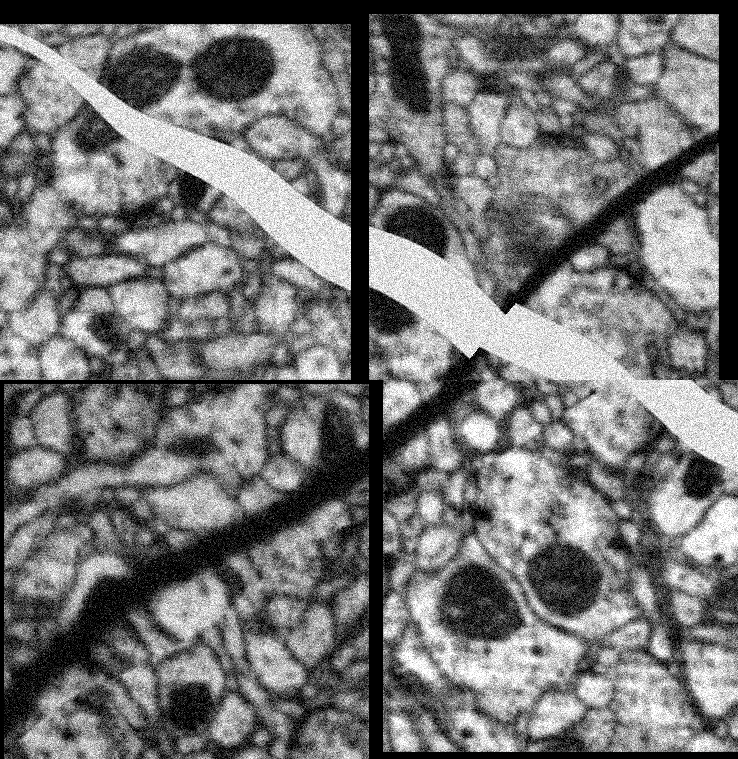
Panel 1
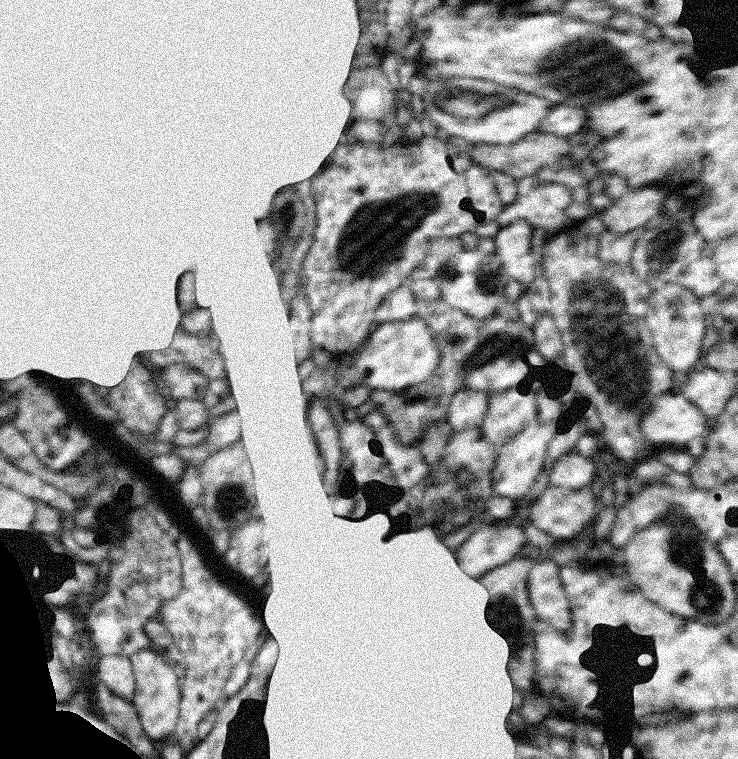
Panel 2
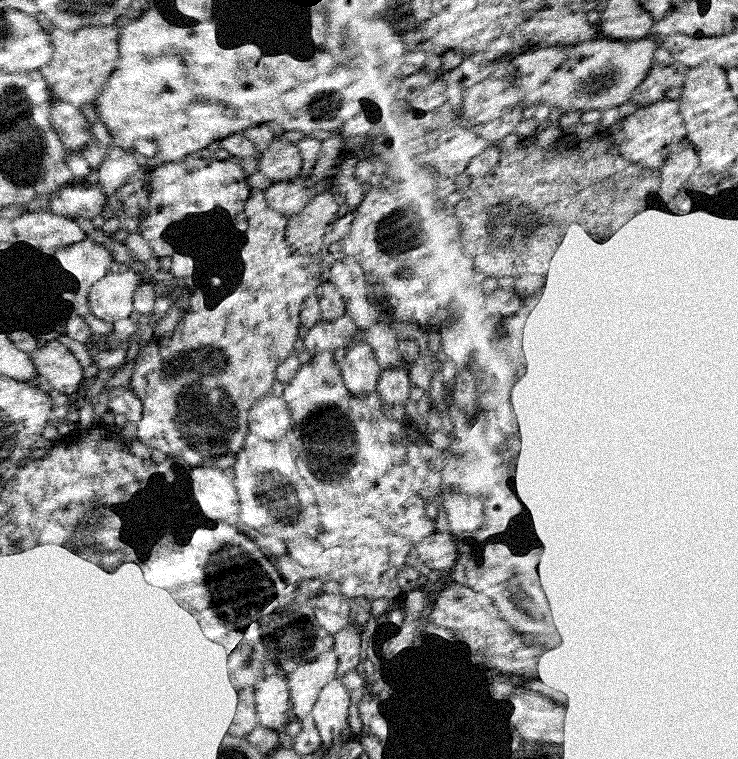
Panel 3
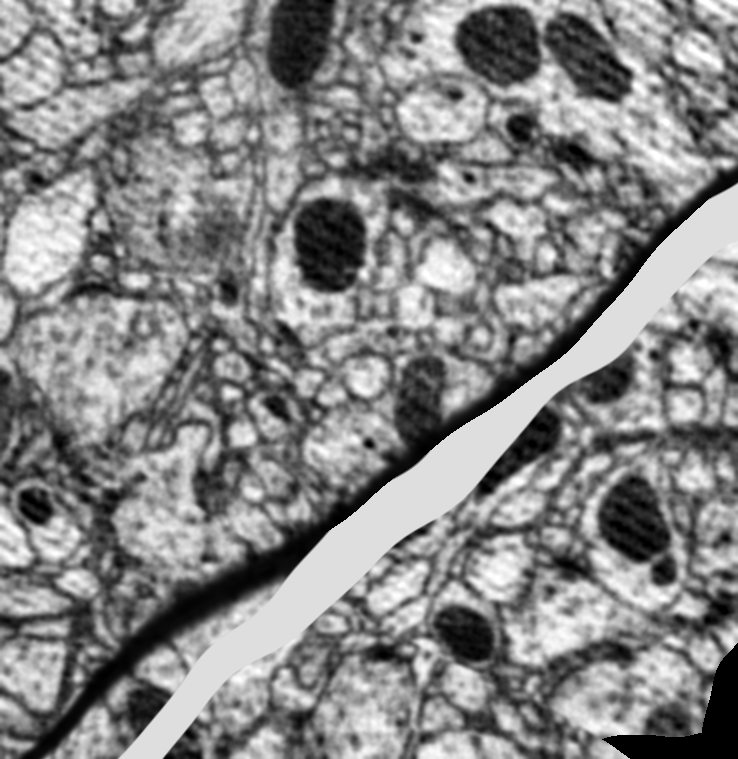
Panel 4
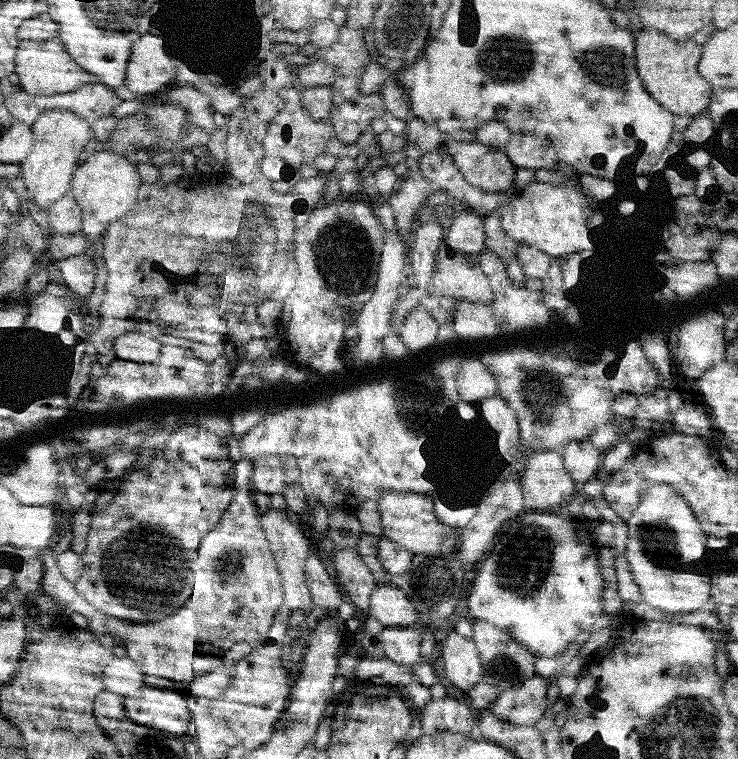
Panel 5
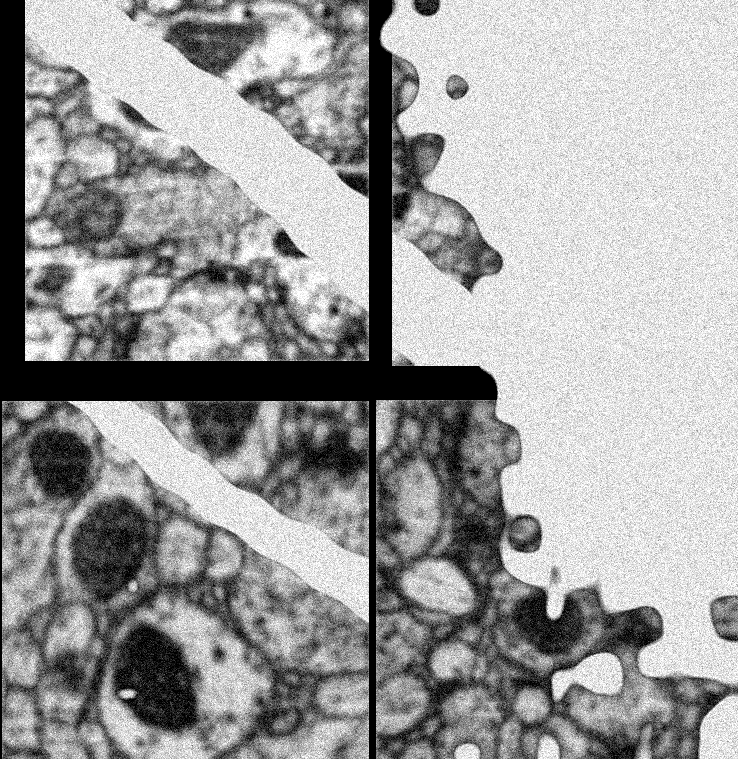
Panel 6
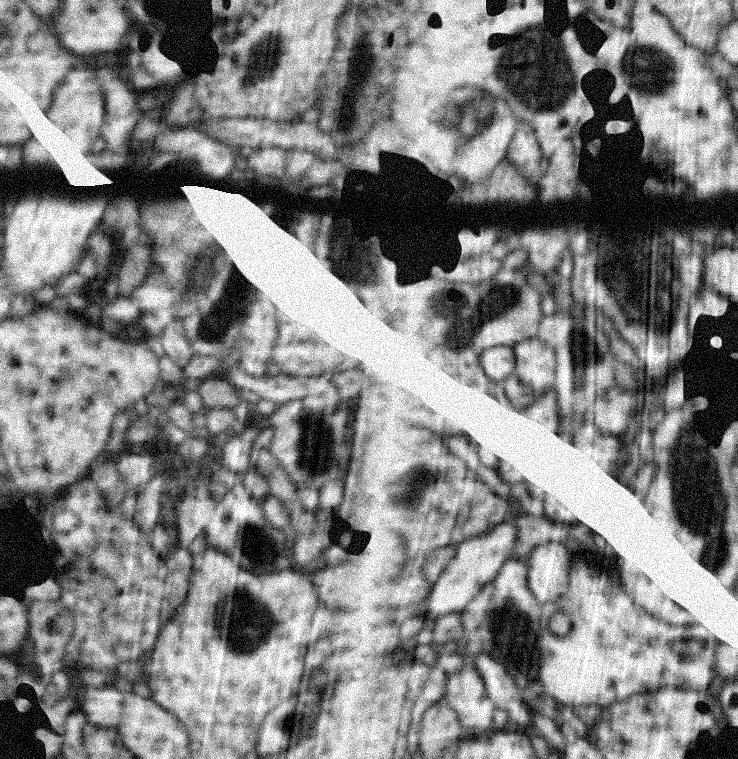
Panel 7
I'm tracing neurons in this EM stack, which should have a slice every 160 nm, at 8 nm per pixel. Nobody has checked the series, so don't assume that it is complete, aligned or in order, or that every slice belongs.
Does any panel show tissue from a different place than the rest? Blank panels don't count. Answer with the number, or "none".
none

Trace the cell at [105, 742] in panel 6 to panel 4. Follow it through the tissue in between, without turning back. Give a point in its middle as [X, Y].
[463, 684]

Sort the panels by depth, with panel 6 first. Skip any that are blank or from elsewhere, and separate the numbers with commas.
6, 3, 5, 1, 4, 7, 2

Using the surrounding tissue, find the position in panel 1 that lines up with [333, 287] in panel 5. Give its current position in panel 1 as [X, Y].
[405, 323]

